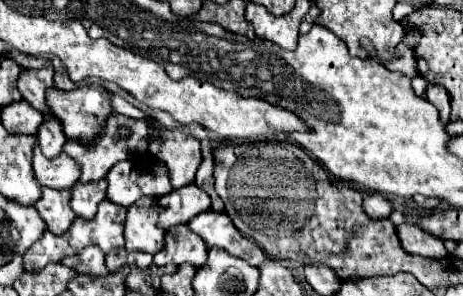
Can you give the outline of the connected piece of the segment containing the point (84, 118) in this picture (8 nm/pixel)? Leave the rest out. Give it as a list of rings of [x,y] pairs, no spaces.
[[[101,85],[61,91],[51,87],[47,95],[51,115],[61,121],[69,139],[91,141],[103,131],[103,121],[113,113],[109,93]]]

